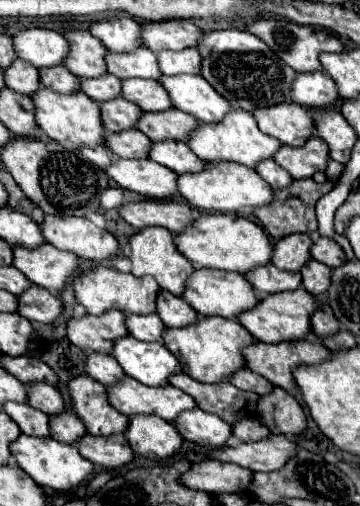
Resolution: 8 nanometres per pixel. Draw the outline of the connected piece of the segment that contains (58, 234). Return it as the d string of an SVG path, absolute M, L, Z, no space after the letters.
M46 216L42 222L42 234L48 244L58 250L74 252L88 260L110 260L120 254L118 240L88 218L76 216Z

